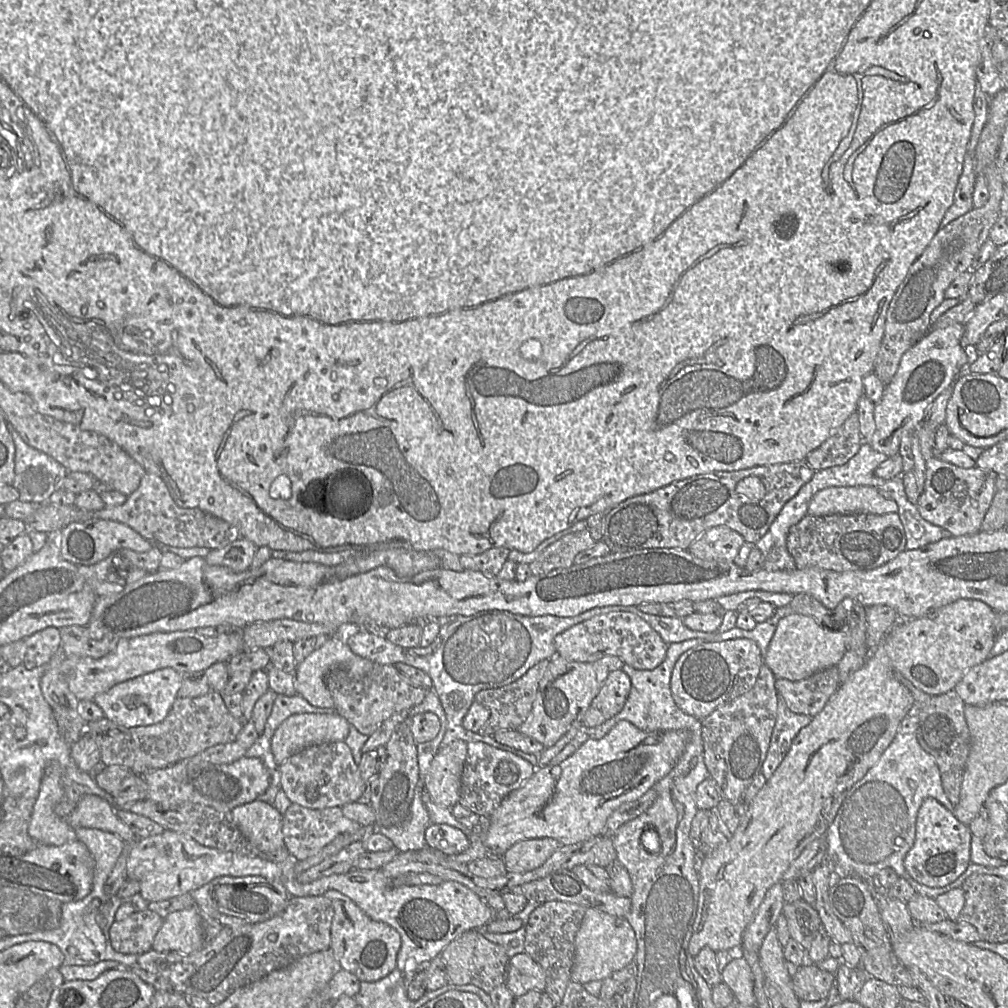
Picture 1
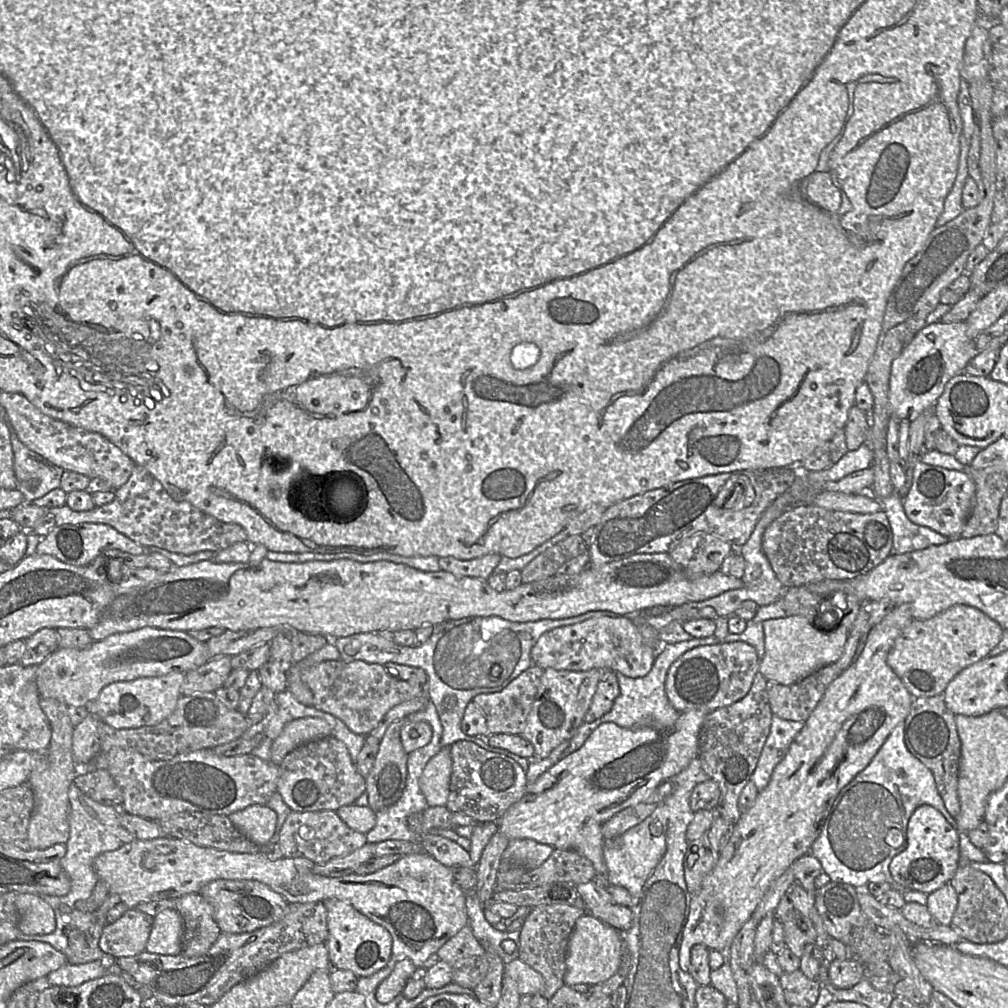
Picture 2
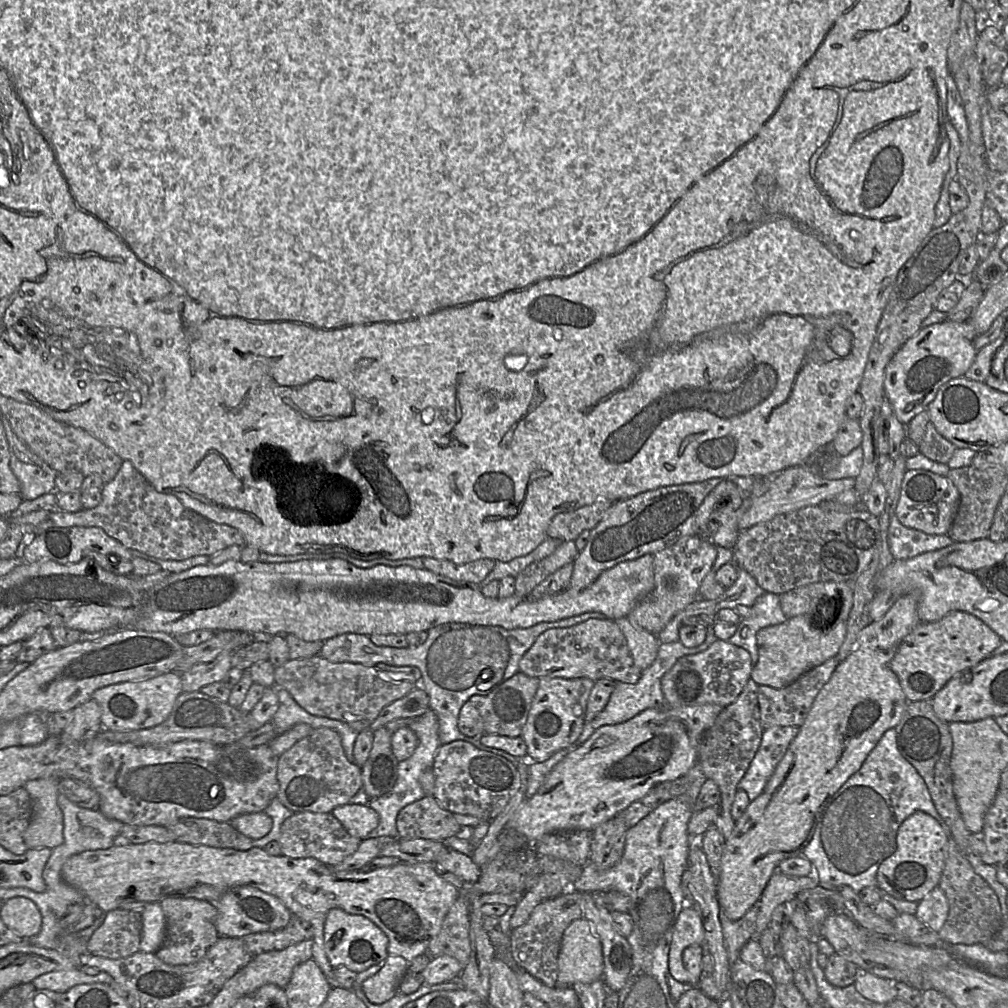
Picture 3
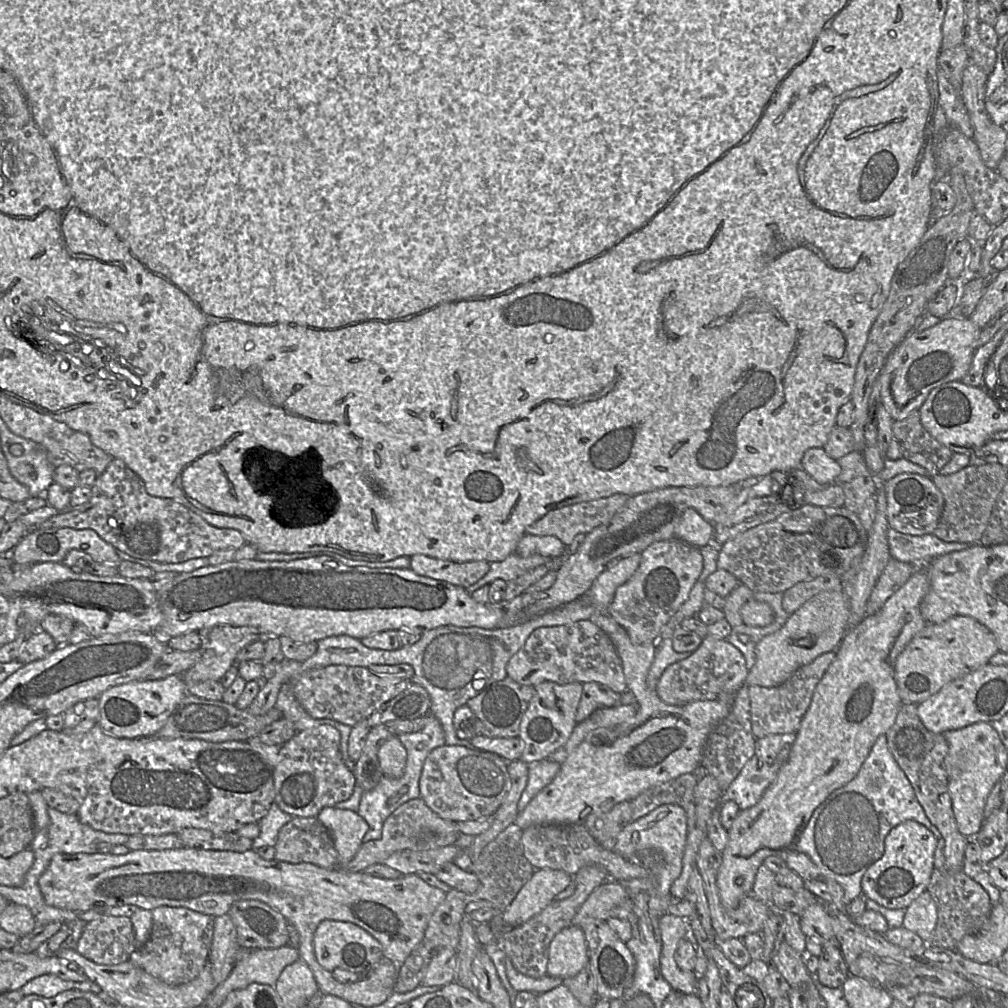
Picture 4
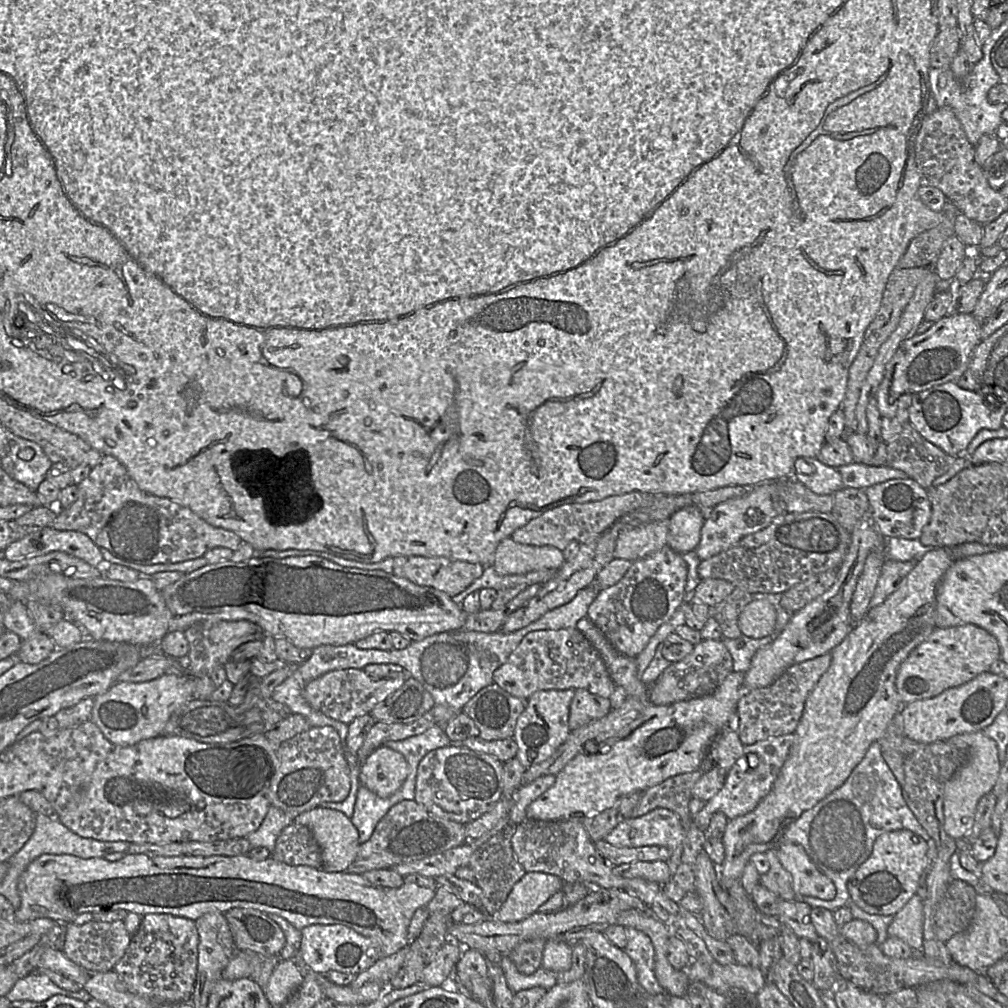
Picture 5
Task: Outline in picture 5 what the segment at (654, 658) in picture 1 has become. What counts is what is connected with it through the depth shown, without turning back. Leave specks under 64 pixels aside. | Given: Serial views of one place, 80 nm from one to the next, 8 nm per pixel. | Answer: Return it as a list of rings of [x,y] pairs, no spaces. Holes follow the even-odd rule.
[[[577,628],[528,633],[507,661],[494,672],[493,683],[512,696],[526,699],[539,690],[580,688],[609,698],[616,686],[598,651]]]

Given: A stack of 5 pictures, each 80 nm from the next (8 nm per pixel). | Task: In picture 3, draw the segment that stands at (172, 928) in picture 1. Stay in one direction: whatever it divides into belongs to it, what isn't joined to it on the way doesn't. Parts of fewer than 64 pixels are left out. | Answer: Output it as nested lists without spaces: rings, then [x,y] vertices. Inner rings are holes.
[[[150,903],[141,913],[142,933],[139,951],[154,953],[166,937],[166,918],[159,903]]]

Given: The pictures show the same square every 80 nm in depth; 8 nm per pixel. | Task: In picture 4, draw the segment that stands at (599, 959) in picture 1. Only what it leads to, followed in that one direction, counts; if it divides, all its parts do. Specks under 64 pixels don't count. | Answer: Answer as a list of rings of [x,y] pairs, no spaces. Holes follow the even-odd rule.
[[[570,924],[557,933],[550,943],[547,975],[573,977],[588,965],[589,954],[584,931],[580,926]]]

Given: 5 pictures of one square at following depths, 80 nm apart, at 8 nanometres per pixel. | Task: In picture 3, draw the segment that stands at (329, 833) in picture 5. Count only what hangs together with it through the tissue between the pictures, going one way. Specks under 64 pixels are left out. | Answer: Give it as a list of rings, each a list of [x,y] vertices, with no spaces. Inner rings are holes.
[[[345,804],[335,807],[331,813],[337,818],[347,832],[361,840],[376,828],[378,814],[367,804]]]

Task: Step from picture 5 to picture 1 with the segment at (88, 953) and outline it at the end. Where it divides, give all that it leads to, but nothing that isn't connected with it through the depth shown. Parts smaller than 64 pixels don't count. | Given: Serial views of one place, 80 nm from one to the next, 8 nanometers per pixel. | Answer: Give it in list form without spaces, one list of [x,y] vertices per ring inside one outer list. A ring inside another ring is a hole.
[[[147,908],[114,921],[109,929],[111,946],[122,954],[142,955],[151,949],[163,921],[163,917]]]

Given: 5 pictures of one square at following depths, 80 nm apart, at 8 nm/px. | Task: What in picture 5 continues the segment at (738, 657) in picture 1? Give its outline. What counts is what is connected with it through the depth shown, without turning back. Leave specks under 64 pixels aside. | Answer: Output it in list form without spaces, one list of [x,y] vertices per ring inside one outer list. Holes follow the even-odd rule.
[[[704,639],[682,660],[672,663],[660,674],[649,691],[654,705],[669,705],[713,693],[724,679],[734,672],[733,659],[721,640]]]

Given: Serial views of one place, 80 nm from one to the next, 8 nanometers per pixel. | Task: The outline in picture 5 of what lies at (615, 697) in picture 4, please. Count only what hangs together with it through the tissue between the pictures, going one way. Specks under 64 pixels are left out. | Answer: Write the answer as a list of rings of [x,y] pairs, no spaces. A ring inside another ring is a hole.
[[[584,688],[576,689],[569,707],[568,726],[575,730],[611,711],[609,698],[590,693]]]

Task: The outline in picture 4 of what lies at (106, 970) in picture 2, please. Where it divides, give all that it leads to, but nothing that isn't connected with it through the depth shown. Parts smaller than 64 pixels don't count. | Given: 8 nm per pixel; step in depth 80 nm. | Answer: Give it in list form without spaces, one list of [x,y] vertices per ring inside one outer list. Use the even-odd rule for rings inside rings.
[[[44,974],[28,981],[19,990],[25,995],[36,994],[45,998],[51,998],[61,992],[68,990],[79,990],[83,992],[92,992],[99,994],[102,990],[94,982],[91,981],[65,981],[53,974]]]

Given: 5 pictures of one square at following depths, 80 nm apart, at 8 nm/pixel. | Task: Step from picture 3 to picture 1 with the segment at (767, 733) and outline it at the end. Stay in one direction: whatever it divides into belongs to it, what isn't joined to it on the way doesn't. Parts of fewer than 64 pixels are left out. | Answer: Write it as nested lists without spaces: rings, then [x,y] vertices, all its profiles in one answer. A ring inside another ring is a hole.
[[[779,696],[776,722],[761,769],[761,774],[767,780],[771,778],[789,752],[794,738],[801,729],[812,721],[812,718],[808,715],[792,712]]]

